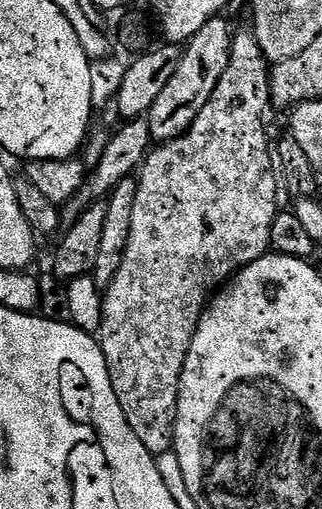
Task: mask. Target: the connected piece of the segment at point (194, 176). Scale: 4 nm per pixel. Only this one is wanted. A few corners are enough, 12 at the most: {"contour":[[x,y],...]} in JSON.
{"contour":[[252,31],[139,169],[99,343],[173,447],[211,297],[271,248],[270,61]]}

